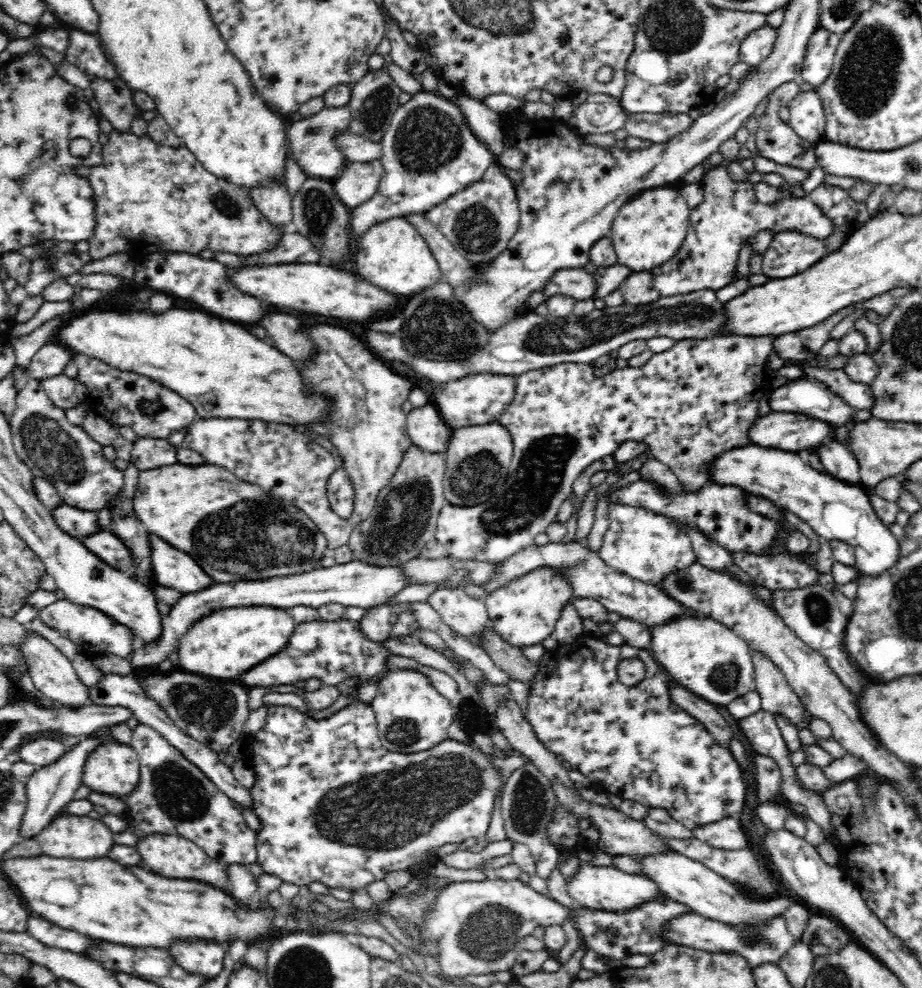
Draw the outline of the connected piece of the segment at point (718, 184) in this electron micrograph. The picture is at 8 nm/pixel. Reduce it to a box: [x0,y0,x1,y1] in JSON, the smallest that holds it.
[652,161,834,296]

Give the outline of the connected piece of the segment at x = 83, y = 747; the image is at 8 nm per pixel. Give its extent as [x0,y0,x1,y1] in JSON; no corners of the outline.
[21,738,102,838]

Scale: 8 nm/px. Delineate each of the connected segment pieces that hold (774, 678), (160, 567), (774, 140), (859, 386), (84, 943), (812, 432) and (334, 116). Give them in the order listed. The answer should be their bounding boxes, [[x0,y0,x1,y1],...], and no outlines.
[[752,651,811,730],[150,532,212,594],[756,81,818,171],[803,365,875,410],[26,915,96,954],[748,412,832,453],[287,106,351,180]]

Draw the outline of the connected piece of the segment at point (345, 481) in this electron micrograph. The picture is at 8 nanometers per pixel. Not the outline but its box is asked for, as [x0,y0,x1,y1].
[327,468,354,518]

